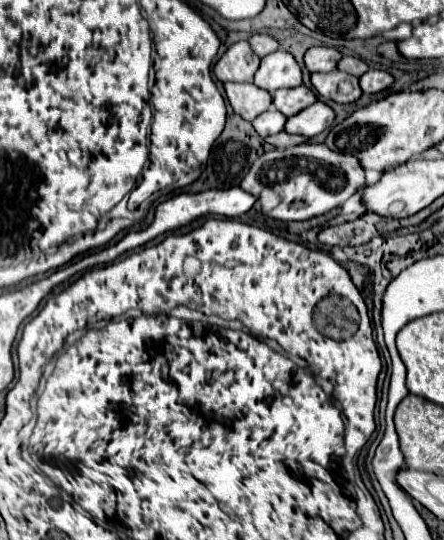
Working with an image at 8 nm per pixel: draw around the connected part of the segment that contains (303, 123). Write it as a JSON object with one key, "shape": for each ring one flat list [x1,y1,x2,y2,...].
{"shape":[[316,101,314,105,306,107,298,115,288,117,286,131,298,133,304,137,314,137,314,135,320,135,322,131,326,131,334,123,334,119,336,119,334,109,330,105,326,105,324,101]]}

